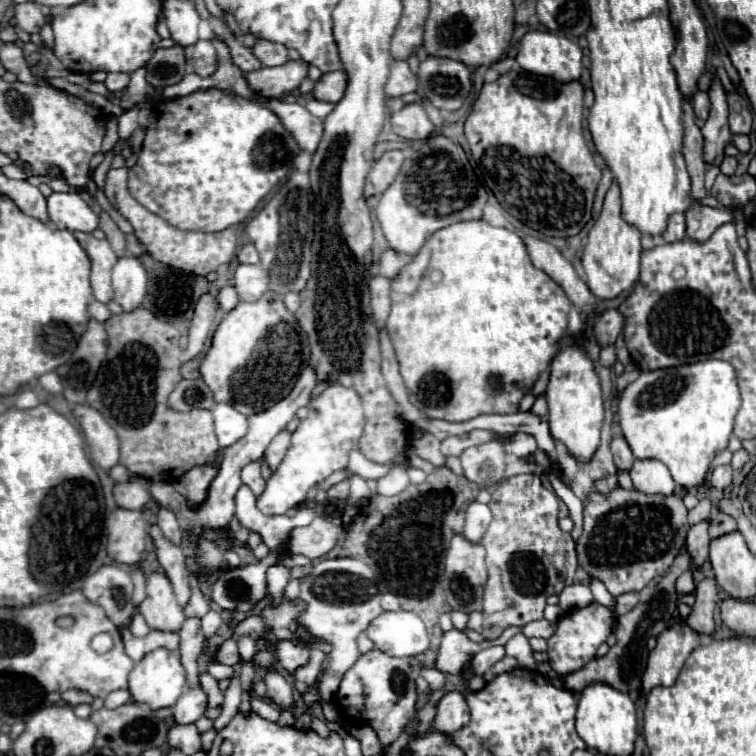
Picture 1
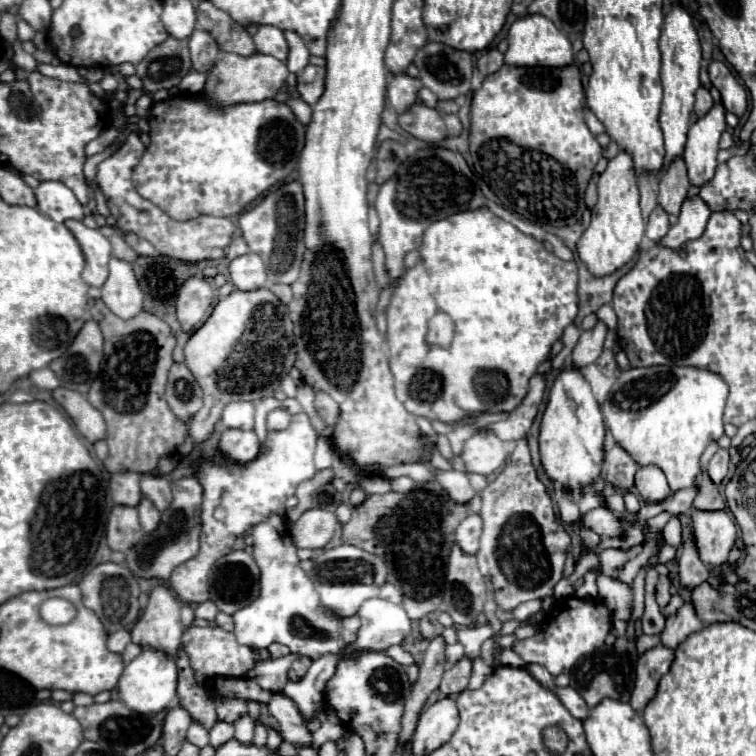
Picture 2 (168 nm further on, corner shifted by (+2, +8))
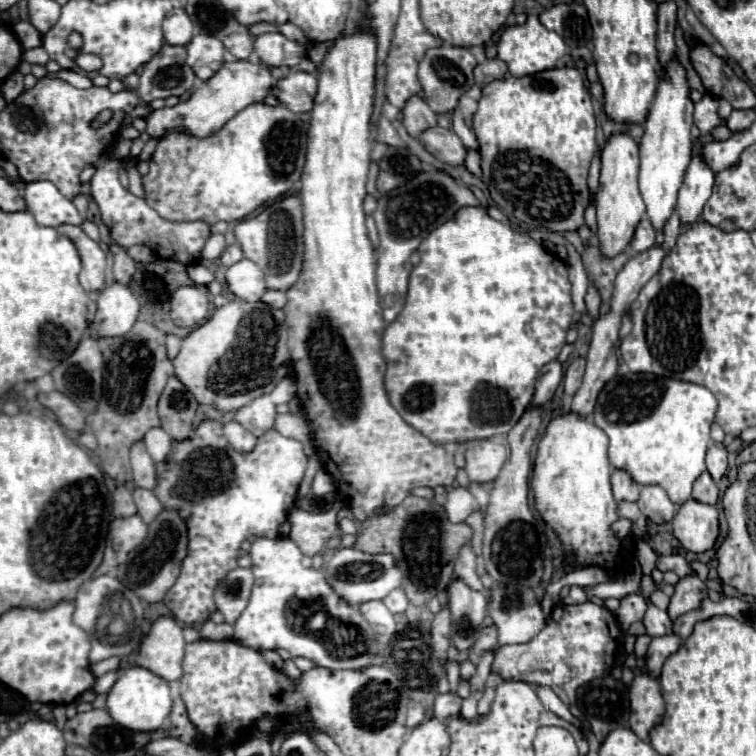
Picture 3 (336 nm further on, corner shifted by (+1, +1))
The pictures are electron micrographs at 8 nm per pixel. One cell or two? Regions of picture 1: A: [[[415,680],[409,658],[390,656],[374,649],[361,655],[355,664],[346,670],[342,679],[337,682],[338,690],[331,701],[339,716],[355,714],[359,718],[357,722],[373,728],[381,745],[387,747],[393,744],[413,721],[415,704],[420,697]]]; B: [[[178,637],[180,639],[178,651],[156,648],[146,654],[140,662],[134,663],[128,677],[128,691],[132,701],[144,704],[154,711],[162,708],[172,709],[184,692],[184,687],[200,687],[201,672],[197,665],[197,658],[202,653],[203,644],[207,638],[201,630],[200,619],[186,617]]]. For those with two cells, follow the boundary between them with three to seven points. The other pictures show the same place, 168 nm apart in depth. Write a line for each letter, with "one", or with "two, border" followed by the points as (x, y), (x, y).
A: one
B: two, border (178, 651), (182, 668), (187, 685)

